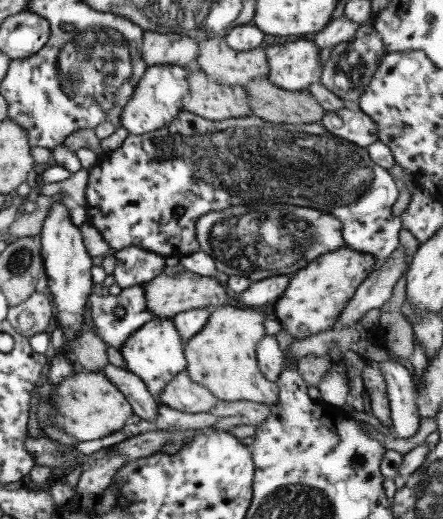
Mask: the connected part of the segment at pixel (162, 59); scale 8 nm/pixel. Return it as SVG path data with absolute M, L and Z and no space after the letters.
M143 31L141 60L147 67L159 64L190 66L194 64L197 53L198 39L184 34Z

